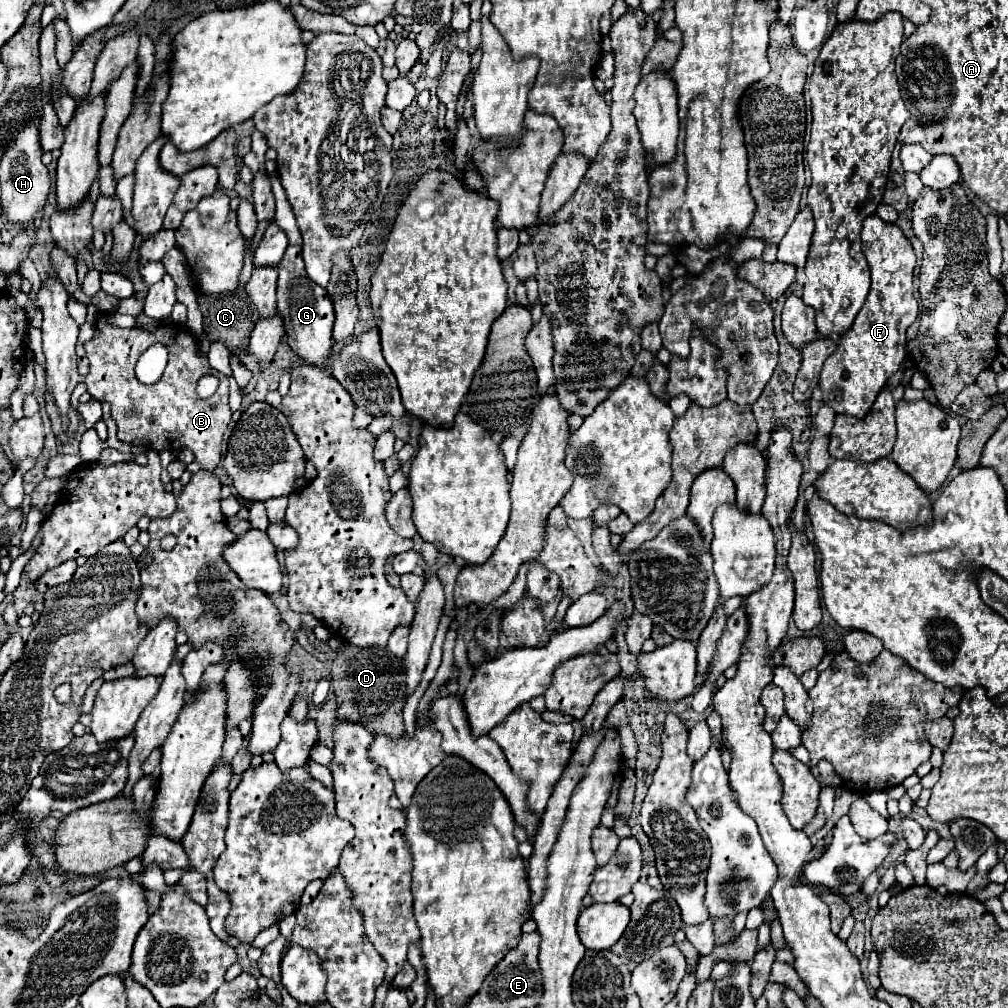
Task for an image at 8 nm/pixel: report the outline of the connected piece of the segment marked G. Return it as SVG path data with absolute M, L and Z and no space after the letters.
M270 173L272 181L272 191L276 197L276 215L274 221L286 231L290 243L288 249L278 265L278 311L284 317L284 327L286 327L286 341L296 351L302 359L306 359L312 365L326 367L328 359L332 357L332 325L334 325L334 309L332 303L326 295L326 289L320 285L314 285L310 277L306 277L304 261L302 261L302 235L298 233L298 225L294 219L294 213L290 209L290 203L286 201L286 193L280 185L278 173Z

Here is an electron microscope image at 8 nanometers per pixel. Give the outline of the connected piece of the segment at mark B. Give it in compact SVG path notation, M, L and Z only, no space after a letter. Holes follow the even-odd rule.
M98 315L94 337L84 343L84 351L90 361L90 371L86 375L88 393L96 401L108 401L112 405L112 419L116 421L120 441L170 453L188 447L202 469L214 471L218 467L222 435L232 417L228 405L228 377L210 367L208 357L200 353L196 337L186 325L184 329L180 325L158 325L156 331L150 333L140 327L114 327L106 315ZM154 343L162 343L168 349L168 365L160 381L142 385L134 375L134 365ZM202 375L214 375L220 381L218 391L208 399L200 399L196 393ZM136 409L140 409L140 413L136 413Z

